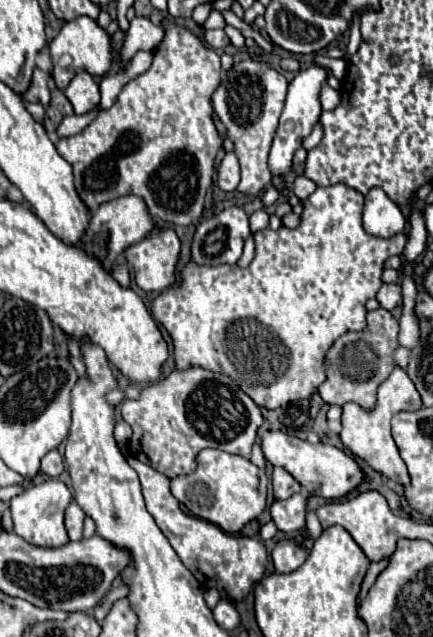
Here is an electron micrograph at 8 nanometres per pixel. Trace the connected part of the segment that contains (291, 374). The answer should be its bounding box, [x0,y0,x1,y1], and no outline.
[152,185,408,409]

